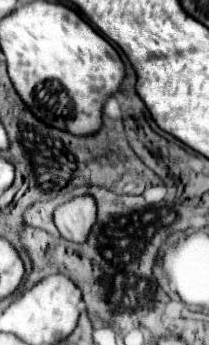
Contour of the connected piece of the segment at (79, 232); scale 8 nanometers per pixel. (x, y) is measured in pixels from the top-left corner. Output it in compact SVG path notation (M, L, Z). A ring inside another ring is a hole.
M89 195L77 197L57 207L55 211L55 225L61 237L73 243L85 243L95 221L97 221L97 207L95 199Z

